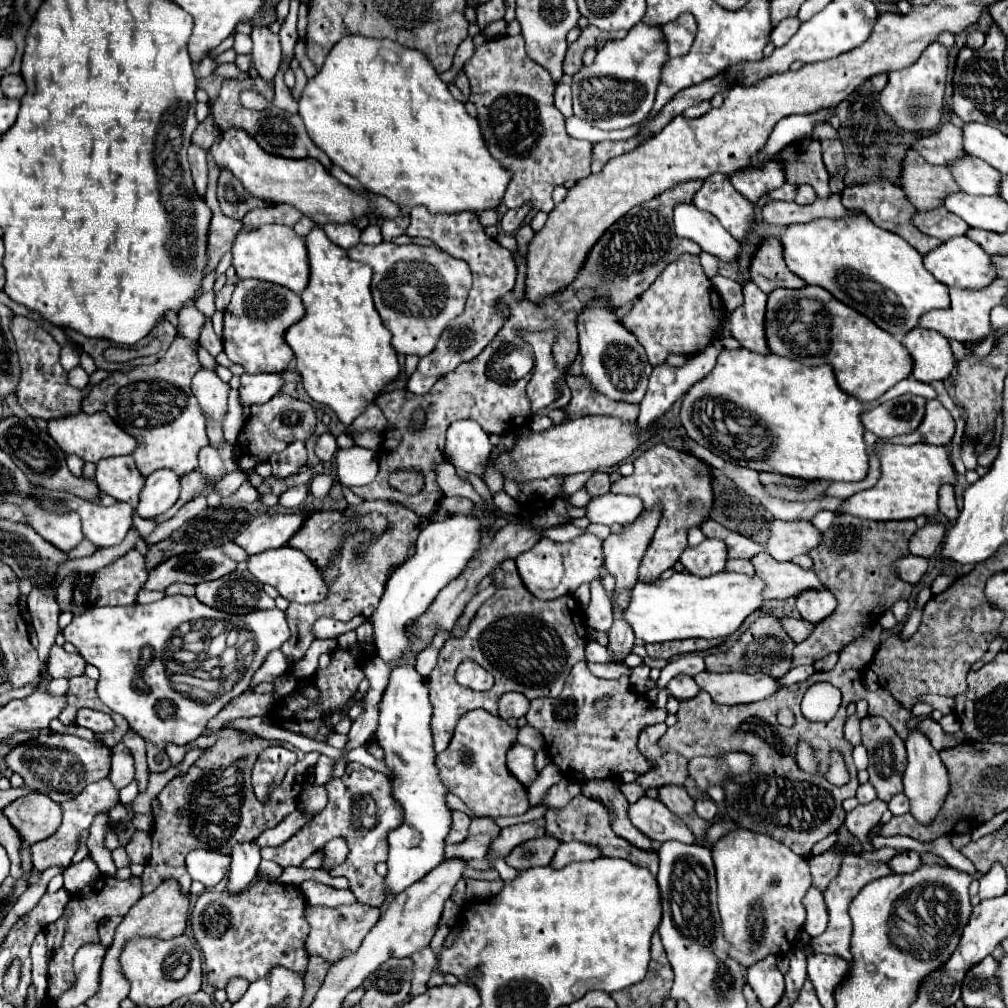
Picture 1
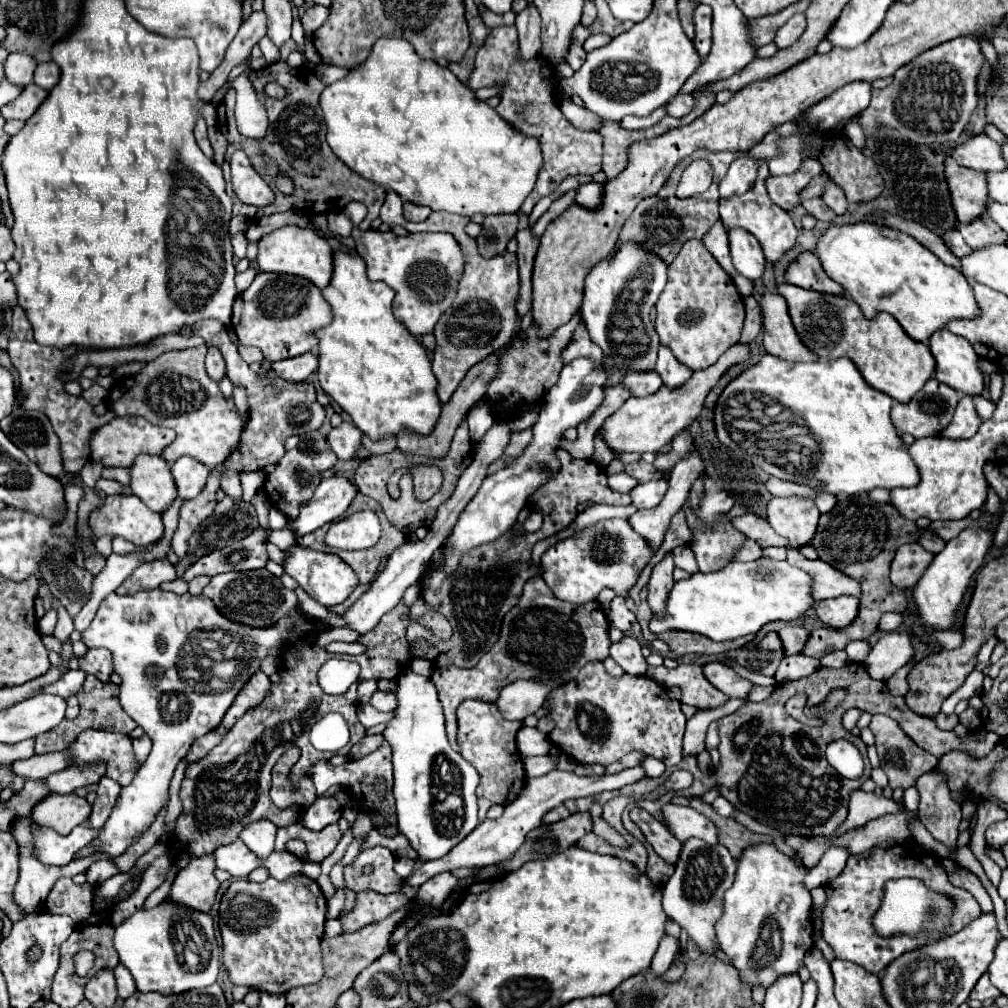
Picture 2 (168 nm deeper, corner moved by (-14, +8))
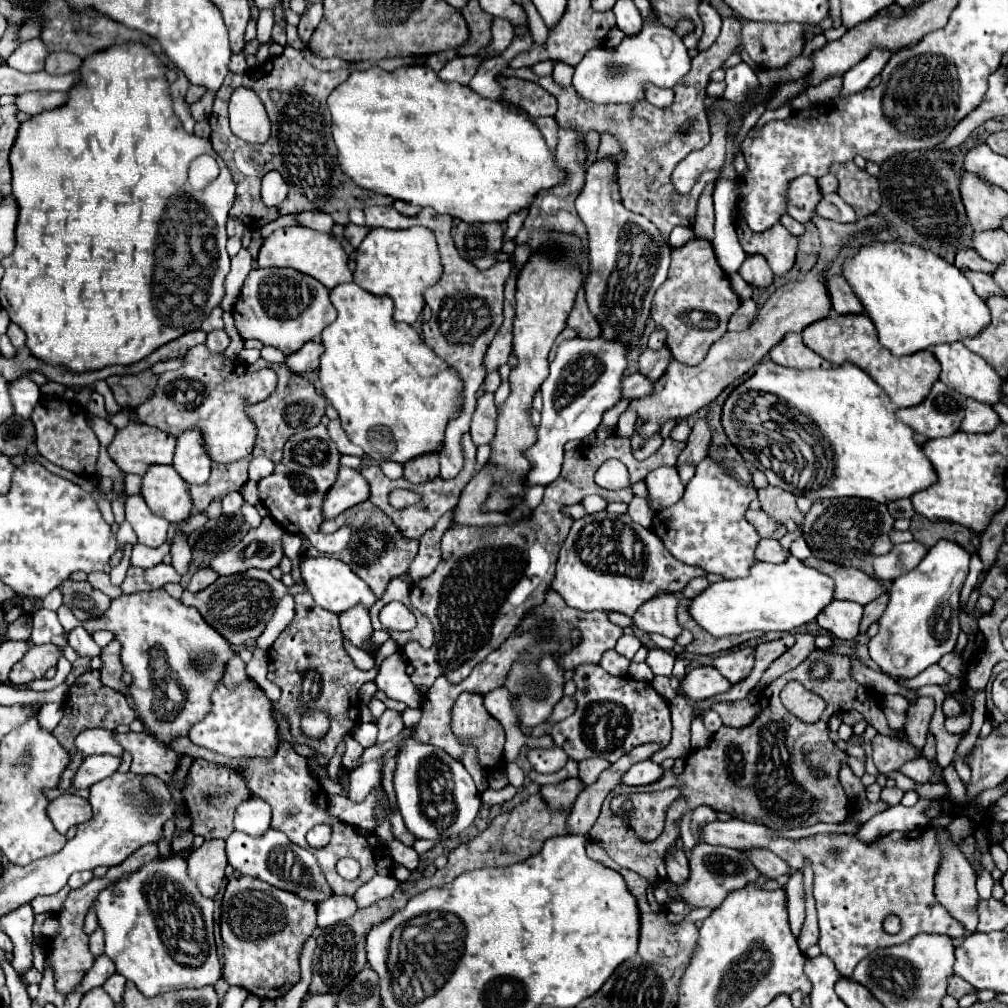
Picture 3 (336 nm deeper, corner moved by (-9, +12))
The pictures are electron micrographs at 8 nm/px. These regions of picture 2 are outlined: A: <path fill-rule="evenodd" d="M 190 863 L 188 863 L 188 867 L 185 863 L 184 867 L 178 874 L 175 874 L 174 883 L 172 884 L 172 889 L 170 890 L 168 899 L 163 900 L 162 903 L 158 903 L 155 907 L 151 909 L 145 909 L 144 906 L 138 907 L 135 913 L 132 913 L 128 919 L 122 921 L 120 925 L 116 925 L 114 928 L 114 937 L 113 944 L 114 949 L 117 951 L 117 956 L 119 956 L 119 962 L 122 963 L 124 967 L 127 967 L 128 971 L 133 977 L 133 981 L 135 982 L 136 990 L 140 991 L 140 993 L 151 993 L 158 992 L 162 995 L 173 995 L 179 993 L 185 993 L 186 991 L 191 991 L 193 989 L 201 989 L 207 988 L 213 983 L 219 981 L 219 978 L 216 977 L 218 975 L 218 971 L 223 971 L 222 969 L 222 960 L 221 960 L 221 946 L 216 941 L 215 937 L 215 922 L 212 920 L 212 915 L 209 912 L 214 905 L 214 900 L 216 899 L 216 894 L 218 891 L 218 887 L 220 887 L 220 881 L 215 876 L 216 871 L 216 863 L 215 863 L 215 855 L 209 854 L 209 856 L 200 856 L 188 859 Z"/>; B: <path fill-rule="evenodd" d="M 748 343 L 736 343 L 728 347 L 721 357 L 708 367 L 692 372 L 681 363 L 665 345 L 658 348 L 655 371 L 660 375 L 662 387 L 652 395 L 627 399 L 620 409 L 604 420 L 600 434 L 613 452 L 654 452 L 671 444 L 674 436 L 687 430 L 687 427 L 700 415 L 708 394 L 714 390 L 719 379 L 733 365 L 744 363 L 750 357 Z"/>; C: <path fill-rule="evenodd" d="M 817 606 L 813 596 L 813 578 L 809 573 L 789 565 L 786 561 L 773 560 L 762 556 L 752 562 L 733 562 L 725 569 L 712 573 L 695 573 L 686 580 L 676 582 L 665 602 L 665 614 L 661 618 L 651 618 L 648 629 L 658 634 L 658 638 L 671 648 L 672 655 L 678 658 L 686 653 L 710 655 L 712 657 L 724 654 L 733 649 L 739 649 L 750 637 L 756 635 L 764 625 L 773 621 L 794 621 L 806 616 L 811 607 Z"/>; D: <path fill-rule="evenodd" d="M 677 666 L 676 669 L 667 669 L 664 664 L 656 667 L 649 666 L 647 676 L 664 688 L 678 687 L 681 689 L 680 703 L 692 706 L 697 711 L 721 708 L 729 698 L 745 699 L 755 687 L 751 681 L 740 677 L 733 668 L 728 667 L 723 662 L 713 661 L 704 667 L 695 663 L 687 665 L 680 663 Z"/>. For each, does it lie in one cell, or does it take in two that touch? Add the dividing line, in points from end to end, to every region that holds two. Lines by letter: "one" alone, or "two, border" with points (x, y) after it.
A: two, border (168, 899), (176, 903), (183, 903), (195, 910), (208, 912)
B: two, border (693, 372), (679, 387), (669, 388), (663, 384)
C: two, border (658, 634), (662, 631), (679, 629), (681, 631), (699, 633), (719, 641), (743, 637)
D: two, border (702, 667), (703, 676), (729, 697)

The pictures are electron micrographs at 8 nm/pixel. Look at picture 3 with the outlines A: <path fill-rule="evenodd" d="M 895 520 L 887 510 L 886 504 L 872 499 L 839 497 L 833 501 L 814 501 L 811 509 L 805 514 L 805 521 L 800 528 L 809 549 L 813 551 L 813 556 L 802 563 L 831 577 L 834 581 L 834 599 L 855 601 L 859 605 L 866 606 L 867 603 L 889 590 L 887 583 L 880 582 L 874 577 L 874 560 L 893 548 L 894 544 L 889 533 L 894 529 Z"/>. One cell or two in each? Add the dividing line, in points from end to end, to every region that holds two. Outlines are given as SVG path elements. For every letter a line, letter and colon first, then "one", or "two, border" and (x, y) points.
A: two, border (813, 556), (841, 565), (853, 566), (862, 570), (867, 575), (873, 576)

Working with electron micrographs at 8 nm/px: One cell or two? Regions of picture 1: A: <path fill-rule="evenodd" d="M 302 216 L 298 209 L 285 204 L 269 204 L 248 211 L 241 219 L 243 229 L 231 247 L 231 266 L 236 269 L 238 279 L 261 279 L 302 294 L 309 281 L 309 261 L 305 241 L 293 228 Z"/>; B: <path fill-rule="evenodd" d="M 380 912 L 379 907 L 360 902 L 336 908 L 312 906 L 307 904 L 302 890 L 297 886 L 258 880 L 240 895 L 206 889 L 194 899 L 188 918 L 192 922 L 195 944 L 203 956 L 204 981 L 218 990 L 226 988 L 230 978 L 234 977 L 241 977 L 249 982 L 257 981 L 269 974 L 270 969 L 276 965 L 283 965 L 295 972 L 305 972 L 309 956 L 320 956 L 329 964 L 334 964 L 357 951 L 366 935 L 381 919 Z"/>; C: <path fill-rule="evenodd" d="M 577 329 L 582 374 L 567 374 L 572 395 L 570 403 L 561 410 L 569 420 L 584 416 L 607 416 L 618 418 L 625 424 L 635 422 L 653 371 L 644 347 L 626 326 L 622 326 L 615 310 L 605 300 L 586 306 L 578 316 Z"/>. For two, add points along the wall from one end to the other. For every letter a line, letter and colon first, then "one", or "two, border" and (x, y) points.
A: two, border (292, 227), (272, 222), (261, 224), (255, 229), (243, 228)
B: two, border (306, 903), (304, 906), (304, 918), (309, 930), (305, 938), (304, 947), (309, 955)
C: two, border (580, 375), (599, 394), (612, 400), (638, 405)

